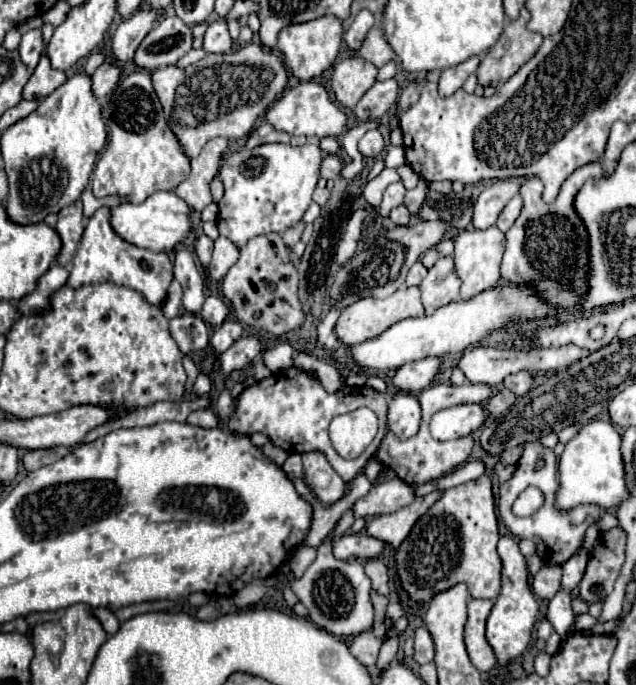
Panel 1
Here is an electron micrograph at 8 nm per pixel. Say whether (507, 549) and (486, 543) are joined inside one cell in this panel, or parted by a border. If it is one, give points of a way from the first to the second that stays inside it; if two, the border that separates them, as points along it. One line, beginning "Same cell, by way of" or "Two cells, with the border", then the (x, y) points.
Two cells, with the border (494, 602), (498, 598), (501, 589), (502, 561), (500, 561), (500, 556), (497, 552), (497, 544), (501, 537)

